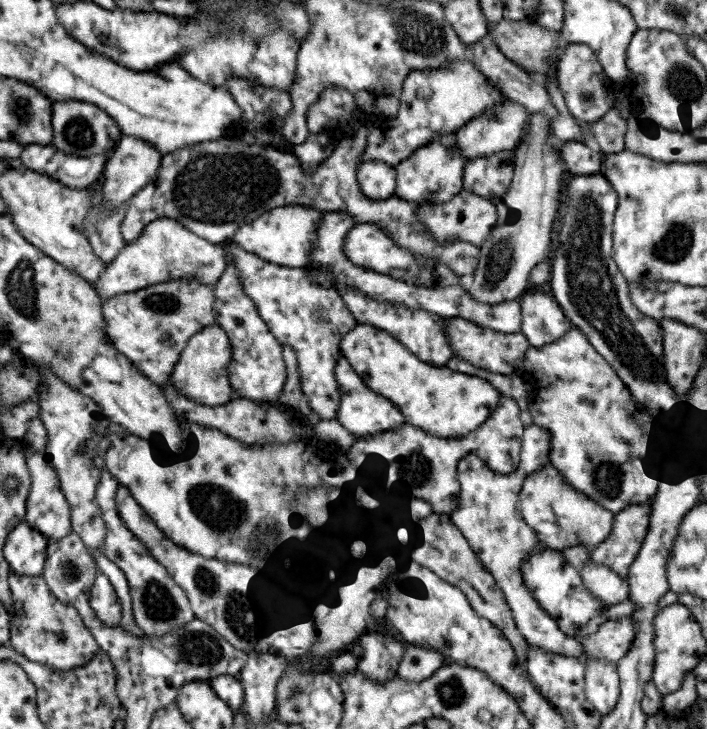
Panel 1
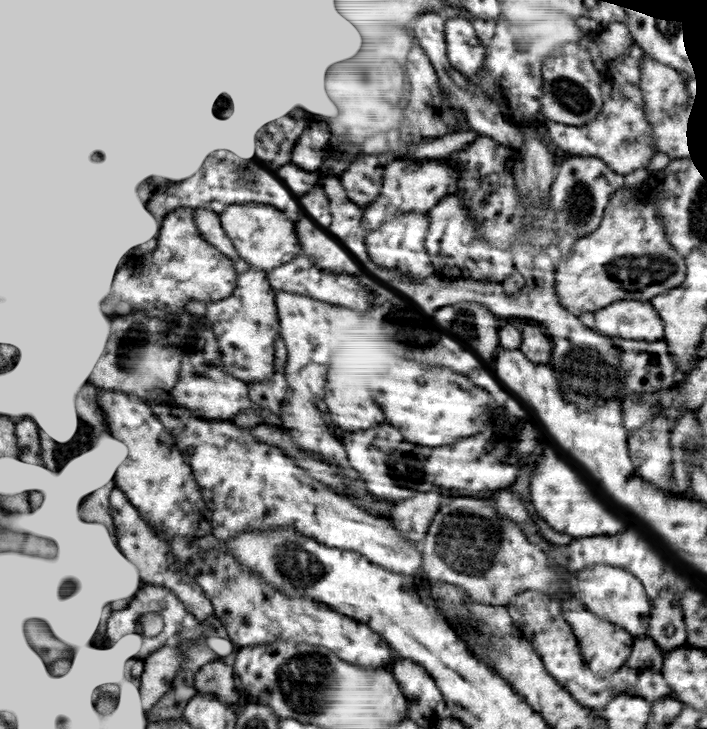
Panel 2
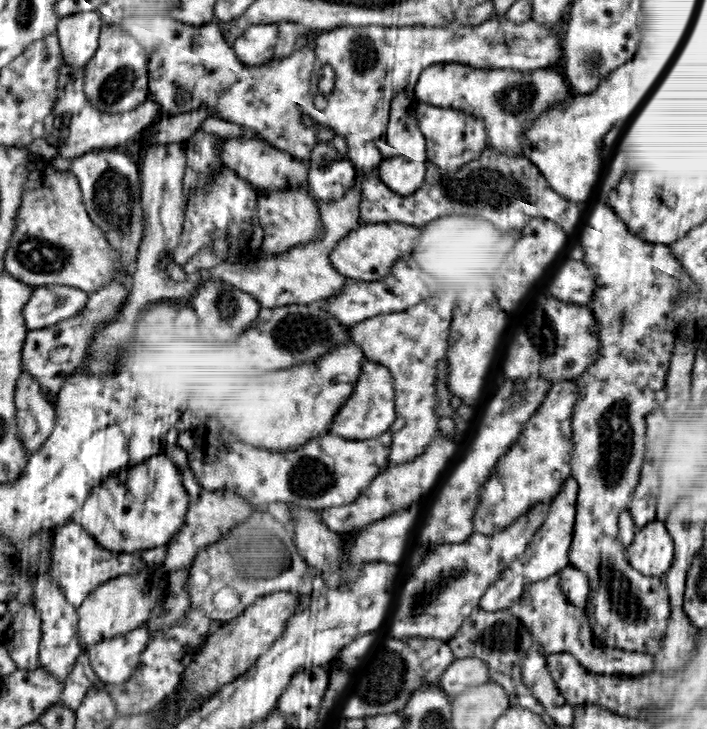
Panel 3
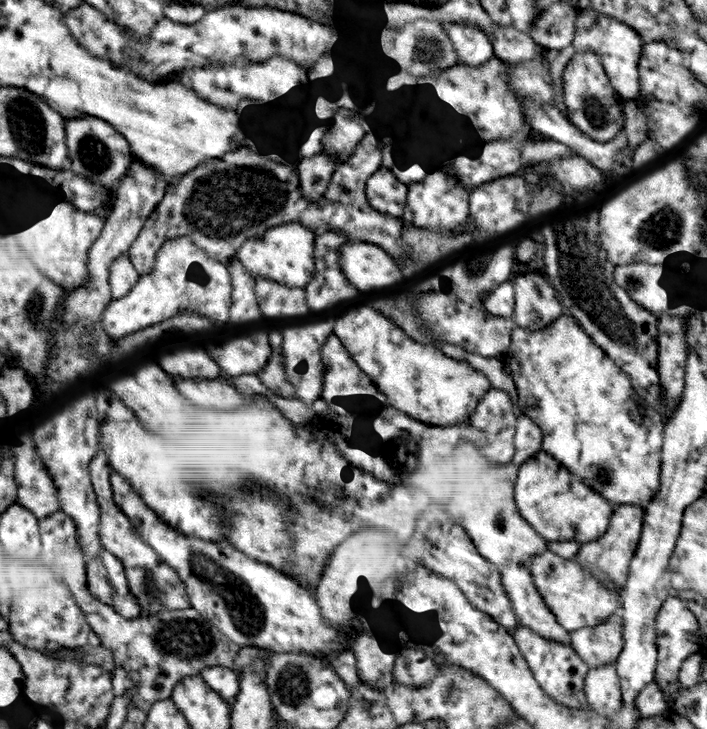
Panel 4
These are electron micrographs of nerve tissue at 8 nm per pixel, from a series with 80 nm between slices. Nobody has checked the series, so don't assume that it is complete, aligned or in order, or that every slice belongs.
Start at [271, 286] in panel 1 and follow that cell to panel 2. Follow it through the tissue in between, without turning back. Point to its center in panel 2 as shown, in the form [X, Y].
[314, 331]

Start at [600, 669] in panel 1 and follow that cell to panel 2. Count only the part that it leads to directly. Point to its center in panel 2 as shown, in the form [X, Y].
[626, 716]

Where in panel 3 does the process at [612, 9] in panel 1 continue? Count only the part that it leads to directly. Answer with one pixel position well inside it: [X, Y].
[79, 35]

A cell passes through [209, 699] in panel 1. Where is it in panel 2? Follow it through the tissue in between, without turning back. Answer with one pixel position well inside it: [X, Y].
[214, 722]

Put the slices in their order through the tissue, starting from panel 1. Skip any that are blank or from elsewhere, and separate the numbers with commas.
1, 4, 3, 2

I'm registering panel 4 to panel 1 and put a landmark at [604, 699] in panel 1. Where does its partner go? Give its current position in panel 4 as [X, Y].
[602, 694]

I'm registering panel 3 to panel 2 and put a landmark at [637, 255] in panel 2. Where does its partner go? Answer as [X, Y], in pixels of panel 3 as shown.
[54, 243]

